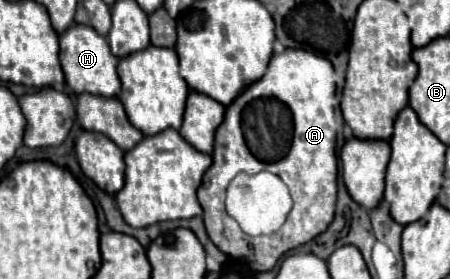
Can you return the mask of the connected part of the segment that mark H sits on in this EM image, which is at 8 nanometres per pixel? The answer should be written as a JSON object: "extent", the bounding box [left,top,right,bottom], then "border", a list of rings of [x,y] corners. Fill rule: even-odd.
{"extent":[59,24,121,96],"border":[[[73,24],[65,32],[59,34],[59,60],[63,66],[63,74],[67,86],[75,92],[89,92],[99,96],[117,96],[121,90],[121,80],[117,76],[117,58],[109,50],[109,42],[105,36],[97,34],[93,26]]]}

